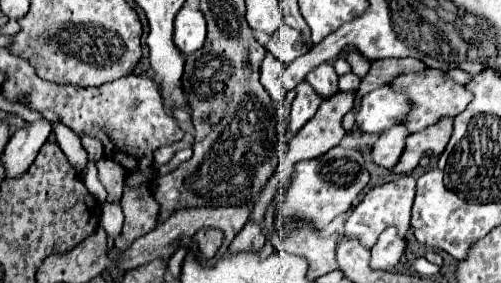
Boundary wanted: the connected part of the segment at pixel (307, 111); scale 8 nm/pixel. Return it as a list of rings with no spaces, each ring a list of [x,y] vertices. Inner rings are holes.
[[[306,79],[296,85],[296,99],[292,103],[292,113],[290,113],[292,133],[296,133],[310,117],[314,117],[320,103],[322,103],[322,97],[310,87]]]

